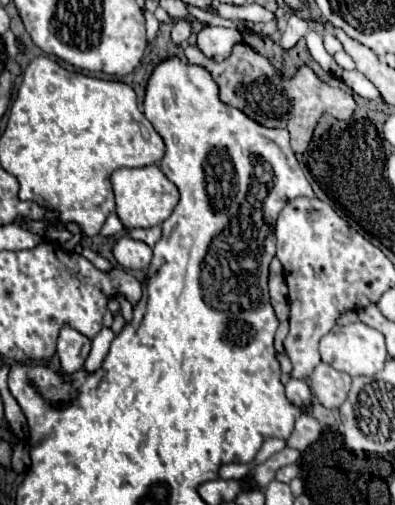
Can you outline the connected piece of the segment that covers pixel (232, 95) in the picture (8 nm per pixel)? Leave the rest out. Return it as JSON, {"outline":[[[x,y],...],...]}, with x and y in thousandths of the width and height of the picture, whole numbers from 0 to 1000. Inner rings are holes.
{"outline":[[[603,83],[587,95],[587,123],[537,123],[506,99],[466,99],[466,103],[481,127],[511,131],[516,139],[532,143],[537,158],[557,174],[552,190],[572,210],[613,218],[618,226],[628,226],[638,238],[658,242],[663,250],[724,253],[734,261],[739,297],[749,305],[765,305],[780,293],[790,277],[790,261],[805,246],[805,234],[820,222],[830,222],[851,238],[886,238],[891,222],[901,218],[901,202],[891,186],[861,174],[830,170],[790,143],[790,135],[759,131],[739,154],[719,158],[673,111],[653,107],[638,91],[618,83]]]}

